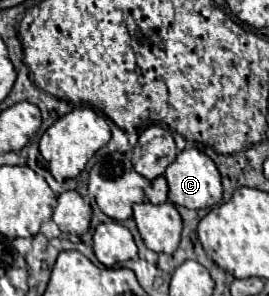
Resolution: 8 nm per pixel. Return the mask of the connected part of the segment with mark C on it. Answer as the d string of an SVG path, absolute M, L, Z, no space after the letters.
M189 148L177 154L175 162L167 166L165 170L165 178L169 182L169 202L177 204L177 206L185 206L185 208L211 208L215 204L221 202L223 198L223 188L221 188L221 176L217 166L213 164L213 160L197 150L197 148Z

